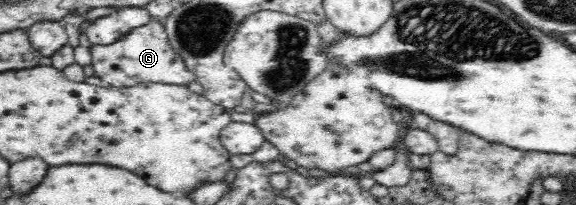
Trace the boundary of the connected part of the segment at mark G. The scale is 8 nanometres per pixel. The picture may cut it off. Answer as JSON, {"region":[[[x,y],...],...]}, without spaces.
{"region":[[[150,18],[147,25],[131,32],[109,45],[91,45],[91,65],[95,76],[112,86],[123,87],[143,83],[166,83],[167,85],[189,86],[197,77],[189,73],[178,53],[174,53],[166,35],[163,21]]]}

